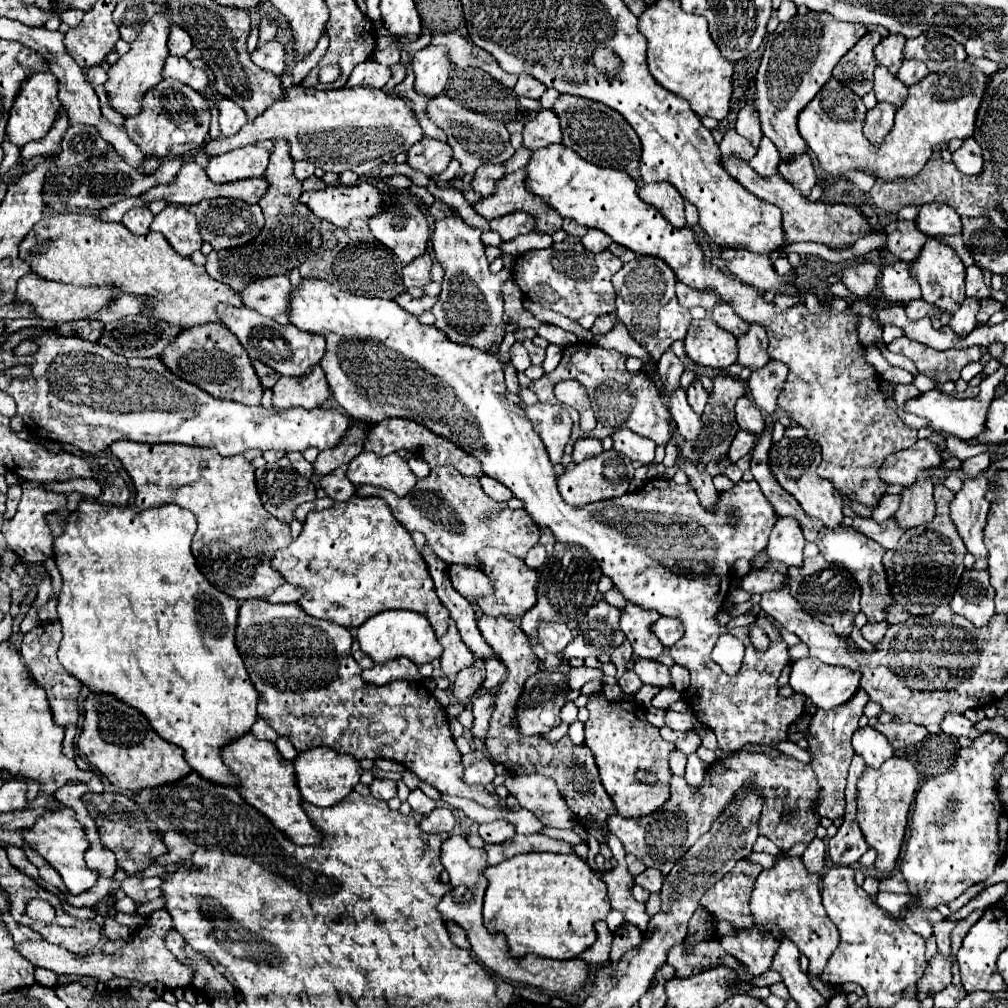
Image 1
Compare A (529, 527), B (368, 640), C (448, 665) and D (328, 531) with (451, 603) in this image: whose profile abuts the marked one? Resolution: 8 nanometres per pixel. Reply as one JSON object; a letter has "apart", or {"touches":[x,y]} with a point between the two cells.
{"A":{"touches":[436,555]},"B":"apart","C":{"touches":[463,641]},"D":{"touches":[434,587]}}

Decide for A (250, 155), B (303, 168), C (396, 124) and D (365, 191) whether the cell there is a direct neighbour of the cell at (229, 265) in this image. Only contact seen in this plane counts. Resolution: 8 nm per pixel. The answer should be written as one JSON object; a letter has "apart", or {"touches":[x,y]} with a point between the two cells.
{"A":{"touches":[267,165]},"B":{"touches":[294,173]},"C":{"touches":[288,147]},"D":{"touches":[308,208]}}

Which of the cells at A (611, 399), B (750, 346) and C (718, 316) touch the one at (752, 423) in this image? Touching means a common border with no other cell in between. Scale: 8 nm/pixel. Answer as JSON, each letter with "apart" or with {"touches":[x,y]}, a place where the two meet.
{"A":"apart","B":"apart","C":"apart"}

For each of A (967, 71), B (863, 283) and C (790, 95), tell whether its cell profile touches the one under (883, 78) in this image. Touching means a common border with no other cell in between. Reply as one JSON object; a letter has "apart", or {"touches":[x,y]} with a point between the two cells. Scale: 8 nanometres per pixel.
{"A":{"touches":[906,99]},"B":"apart","C":"apart"}

